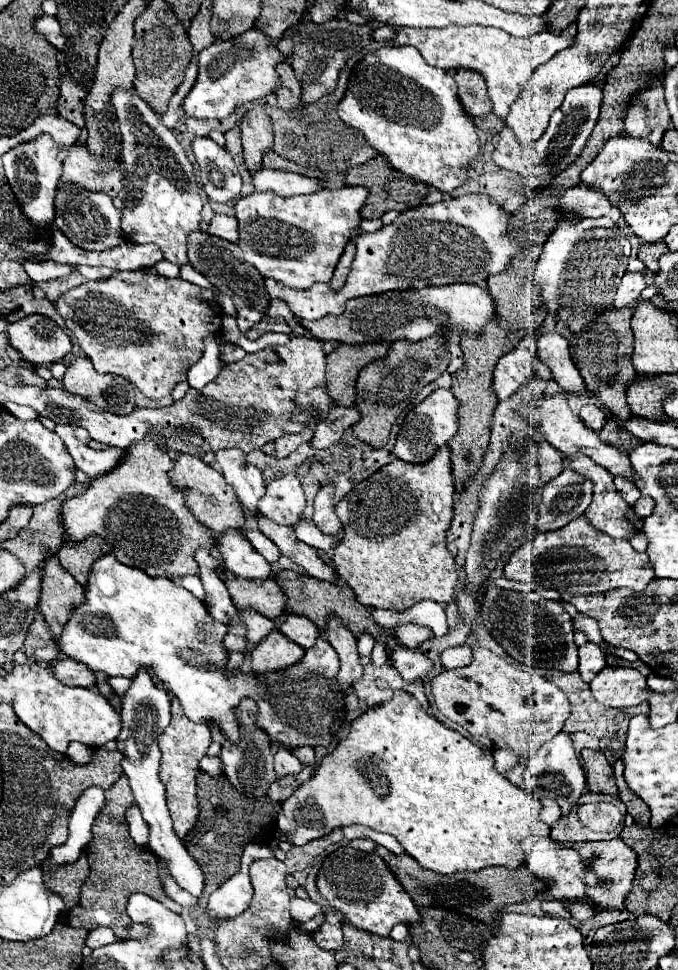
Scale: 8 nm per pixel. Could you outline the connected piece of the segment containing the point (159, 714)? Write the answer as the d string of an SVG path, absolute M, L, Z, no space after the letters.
M147 670L139 672L133 678L133 684L129 686L129 690L125 694L121 718L123 718L123 728L121 728L121 734L117 736L117 750L123 754L123 762L121 762L123 772L127 774L129 782L131 782L135 802L139 804L139 808L143 812L143 820L149 826L149 848L153 854L161 856L167 862L173 880L183 890L187 890L189 894L199 898L203 894L203 886L205 886L203 872L201 872L199 864L189 856L183 842L173 832L171 816L165 806L165 788L159 780L161 750L157 746L157 738L165 730L165 726L169 724L169 718L171 718L169 716L169 694L165 694L165 690L159 690L153 684Z

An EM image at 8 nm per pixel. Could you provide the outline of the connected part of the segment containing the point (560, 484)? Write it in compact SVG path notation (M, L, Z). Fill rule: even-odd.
M565 468L555 480L545 484L543 488L537 530L551 532L563 528L587 510L587 506L591 504L591 496L593 482L573 468Z

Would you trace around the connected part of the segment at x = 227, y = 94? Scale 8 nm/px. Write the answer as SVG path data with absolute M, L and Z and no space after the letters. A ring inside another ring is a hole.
M251 28L233 40L219 40L199 52L199 76L193 90L185 98L185 112L193 118L227 118L237 104L261 100L279 86L277 64L287 62L287 54L279 52L277 40L267 38L259 28Z

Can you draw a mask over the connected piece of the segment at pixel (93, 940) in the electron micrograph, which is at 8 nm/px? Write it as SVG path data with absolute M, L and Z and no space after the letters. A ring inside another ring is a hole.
M103 926L91 930L89 936L87 936L87 946L93 948L93 950L101 948L101 946L107 946L111 942L115 942L115 936L113 936L113 932L109 932L109 928L103 928Z

